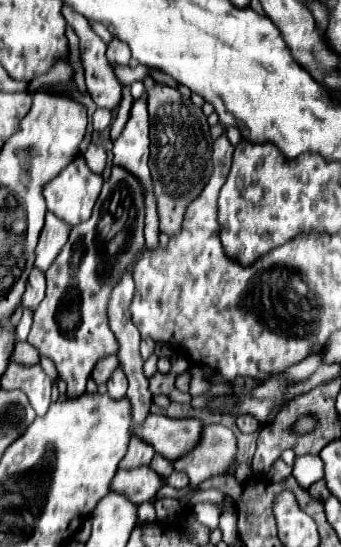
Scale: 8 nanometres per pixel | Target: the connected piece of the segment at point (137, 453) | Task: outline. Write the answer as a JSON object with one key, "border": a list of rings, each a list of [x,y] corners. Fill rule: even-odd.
{"border":[[[133,436],[129,442],[129,450],[127,450],[125,458],[119,462],[119,468],[135,468],[141,464],[149,464],[153,454],[155,454],[155,450],[145,440]]]}

